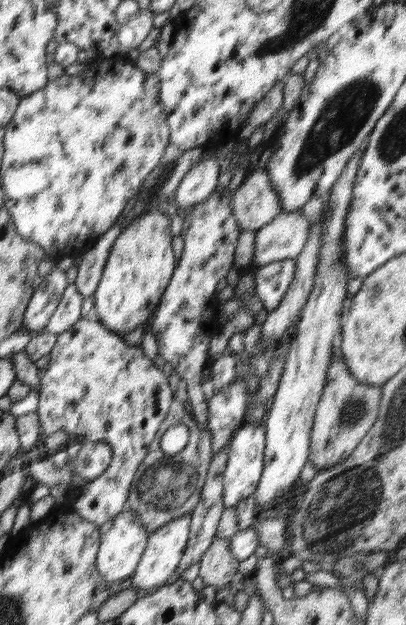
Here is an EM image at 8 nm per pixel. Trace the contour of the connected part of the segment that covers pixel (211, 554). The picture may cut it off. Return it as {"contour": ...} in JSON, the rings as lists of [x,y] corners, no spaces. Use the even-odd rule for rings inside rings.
{"contour":[[[216,537],[199,562],[198,575],[205,585],[219,588],[230,583],[232,576],[237,572],[238,562],[231,554],[229,541]]]}

